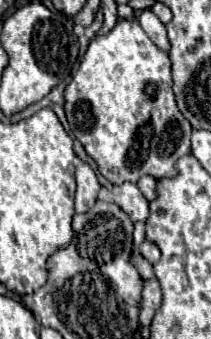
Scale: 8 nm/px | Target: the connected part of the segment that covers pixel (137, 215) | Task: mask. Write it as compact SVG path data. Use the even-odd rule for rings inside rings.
M122 183L112 187L114 203L130 215L132 221L146 221L148 219L148 199L136 189L134 183Z

